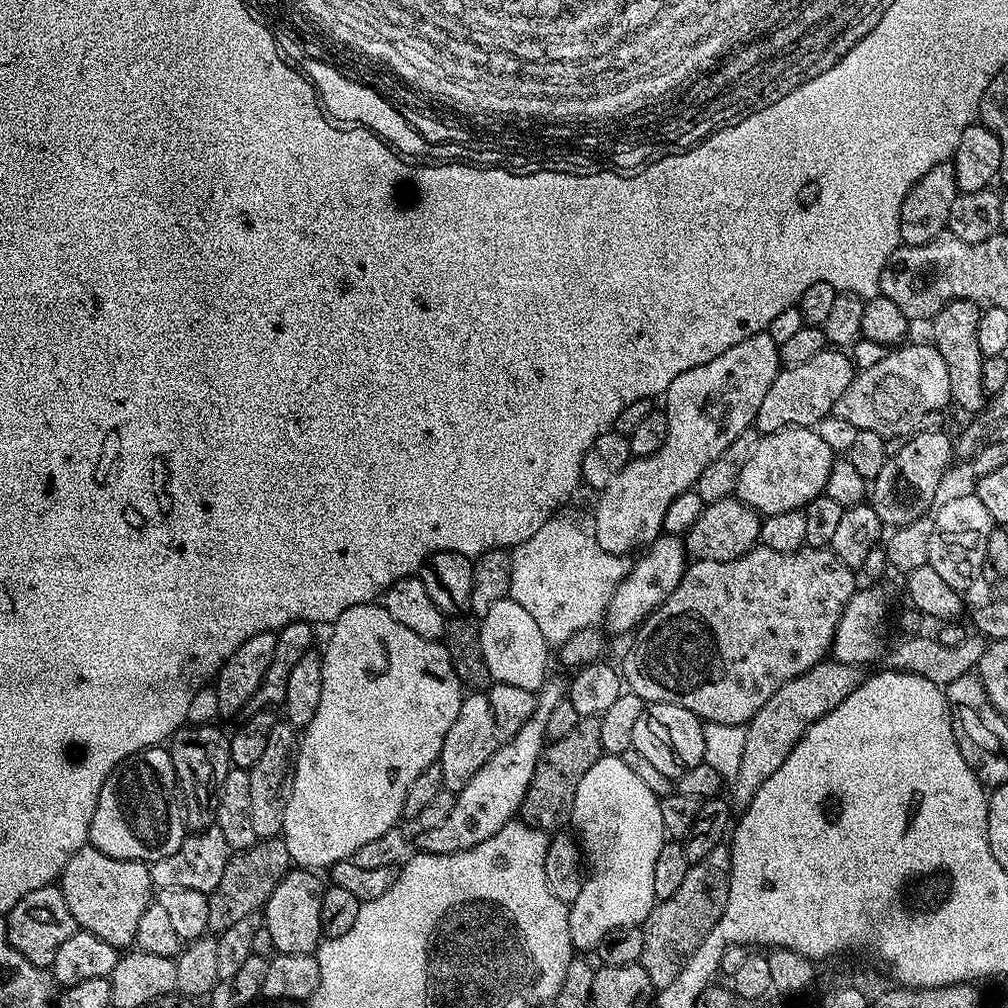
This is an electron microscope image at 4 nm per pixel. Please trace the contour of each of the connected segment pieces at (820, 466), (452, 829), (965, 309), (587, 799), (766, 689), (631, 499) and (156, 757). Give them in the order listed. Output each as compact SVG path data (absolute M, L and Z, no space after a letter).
M789 426L781 432L770 432L761 435L758 446L754 446L754 454L750 454L746 466L742 466L734 495L764 518L800 510L823 493L833 463L830 446L826 446L812 428Z
M549 679L540 688L536 698L536 709L530 714L530 722L522 726L518 734L512 736L507 742L501 743L486 766L466 782L462 791L456 793L456 805L450 810L450 818L442 822L442 826L429 828L414 844L420 852L430 854L454 854L462 850L470 850L486 838L494 838L502 826L513 823L517 819L521 806L526 798L526 790L532 785L534 770L538 766L540 756L546 747L548 740L546 724L554 708L566 698L566 688L558 681Z
M952 300L937 316L931 317L932 337L930 343L942 354L946 362L946 370L950 373L950 390L952 404L964 412L980 414L986 408L986 393L982 386L982 366L985 356L982 346L978 346L978 326L980 325L981 307L969 300Z
M601 756L594 766L590 766L590 770L586 770L586 778L578 782L578 798L574 798L571 823L574 828L576 824L574 832L586 861L586 875L582 894L578 894L568 909L573 949L599 949L614 930L643 925L653 904L657 903L654 894L654 861L658 858L658 850L662 850L666 843L660 802L661 799L651 792L650 786L638 778L618 756Z
M765 546L751 548L744 556L739 556L730 562L714 562L713 560L693 559L688 567L684 569L684 577L680 579L680 585L668 595L660 604L659 608L647 616L644 623L635 629L636 641L628 652L628 657L622 665L622 676L626 681L627 691L638 694L648 704L673 704L690 710L694 715L700 717L701 721L709 724L724 723L747 725L749 720L770 702L770 697L777 690L782 690L786 682L798 678L804 672L818 663L821 663L829 655L832 639L836 633L840 619L846 610L846 604L850 602L852 595L856 593L858 581L857 573L847 568L837 556L828 548L809 548L807 546L794 553L778 553Z
M767 331L746 338L746 342L738 342L738 346L730 346L730 350L726 350L726 354L718 354L714 362L694 366L694 370L686 370L678 374L674 382L670 382L668 391L662 397L662 411L669 426L665 444L650 457L629 460L625 468L599 493L594 535L602 550L627 557L628 552L651 546L661 536L670 502L674 502L678 494L695 489L698 474L702 474L702 470L706 470L706 466L710 466L710 462L714 462L714 458L718 458L718 454L722 454L722 450L726 450L726 446L730 446L738 434L755 425L758 406L762 406L762 398L766 398L766 390L770 390L770 382L774 382L780 371L780 345L770 338Z
M164 746L147 748L137 756L131 756L129 760L116 765L116 769L108 775L98 794L98 806L94 810L94 818L88 831L91 847L110 858L151 862L174 854L174 850L182 846L185 835L186 820L182 815L181 801L178 799L171 751Z

